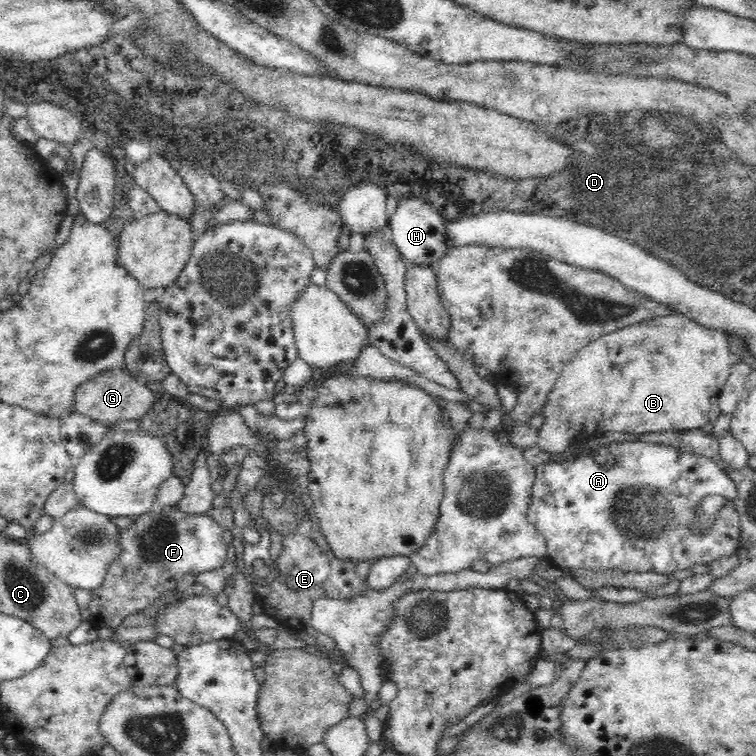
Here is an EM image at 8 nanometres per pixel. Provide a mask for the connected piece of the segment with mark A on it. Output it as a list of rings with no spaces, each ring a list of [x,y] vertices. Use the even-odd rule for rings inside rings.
[[[639,438],[637,441],[623,441],[607,444],[607,446],[598,447],[593,456],[576,457],[563,463],[536,465],[536,474],[534,475],[534,486],[532,492],[532,505],[528,510],[528,520],[534,528],[544,537],[547,553],[545,557],[550,563],[561,569],[567,570],[621,570],[622,572],[657,572],[671,575],[675,570],[684,570],[692,568],[696,564],[710,565],[714,560],[726,558],[737,554],[740,546],[741,536],[741,518],[733,506],[733,500],[736,498],[736,483],[711,459],[680,447],[665,445],[656,442],[648,442]],[[706,496],[724,496],[727,499],[723,508],[714,513],[714,520],[709,527],[705,529],[694,529],[694,524],[698,522],[698,509],[702,507],[702,502]]]

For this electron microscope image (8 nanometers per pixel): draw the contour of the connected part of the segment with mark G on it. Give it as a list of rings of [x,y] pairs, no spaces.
[[[124,368],[105,371],[90,380],[81,382],[73,394],[71,412],[91,418],[100,424],[112,424],[117,420],[139,420],[150,410],[154,398],[145,384],[136,381]]]

